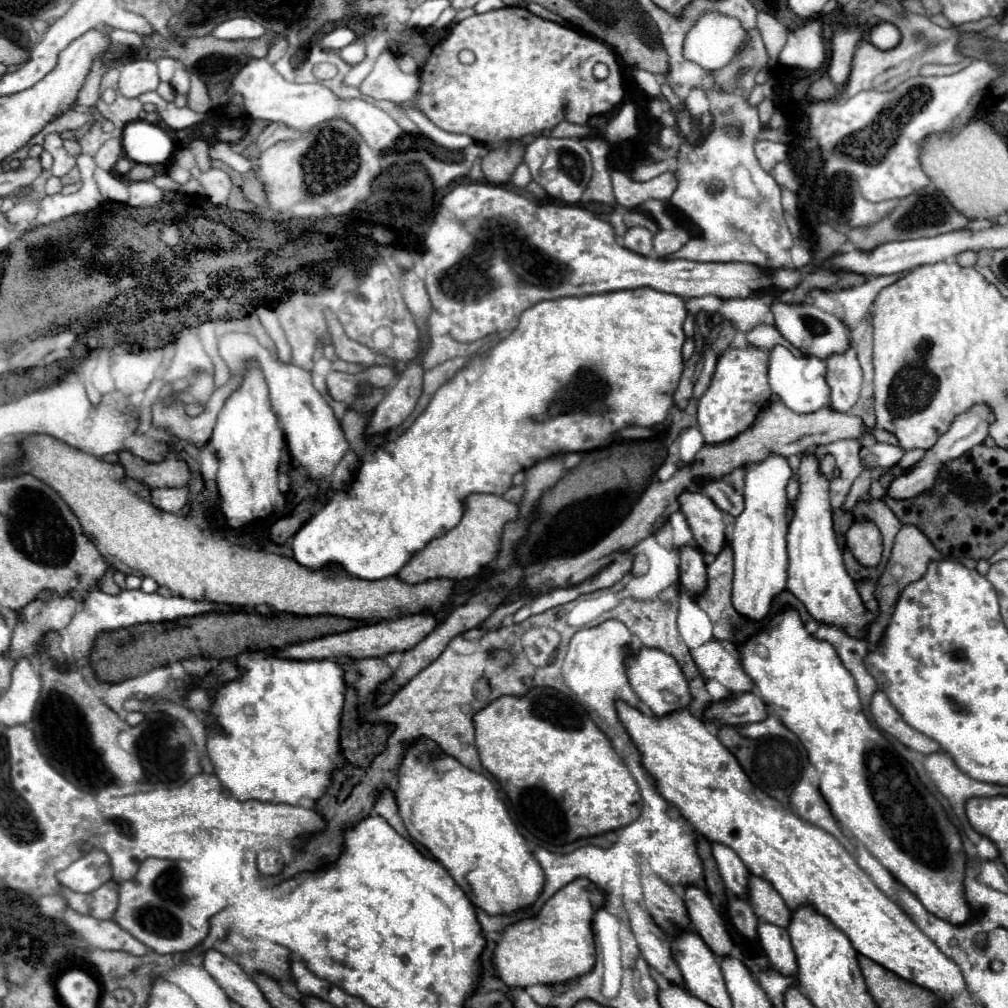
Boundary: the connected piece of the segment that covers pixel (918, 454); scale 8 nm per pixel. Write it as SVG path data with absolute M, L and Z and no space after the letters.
M912 449L912 451L908 451L908 453L900 459L900 467L902 467L902 469L908 469L908 467L916 465L924 455L926 455L924 449Z

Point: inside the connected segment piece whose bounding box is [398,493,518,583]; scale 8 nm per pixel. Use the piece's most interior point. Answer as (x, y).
(464, 551)

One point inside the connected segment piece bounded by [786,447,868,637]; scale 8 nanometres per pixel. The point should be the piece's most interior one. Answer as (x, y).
(816, 574)

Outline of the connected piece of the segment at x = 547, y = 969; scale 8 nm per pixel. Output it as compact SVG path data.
M574 879L552 895L536 917L508 925L502 931L502 939L492 951L492 965L496 975L508 987L528 987L528 985L554 985L564 983L574 977L580 977L592 971L594 955L594 937L592 937L592 913L604 905L604 895L588 879Z

